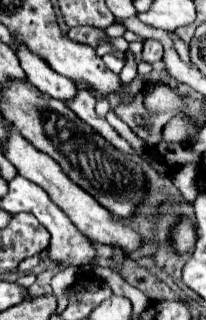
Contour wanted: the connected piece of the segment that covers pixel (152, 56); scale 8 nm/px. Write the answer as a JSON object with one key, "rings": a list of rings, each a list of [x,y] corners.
{"rings":[[[144,40],[144,50],[142,50],[142,60],[148,64],[154,64],[162,60],[162,44],[156,40]]]}

